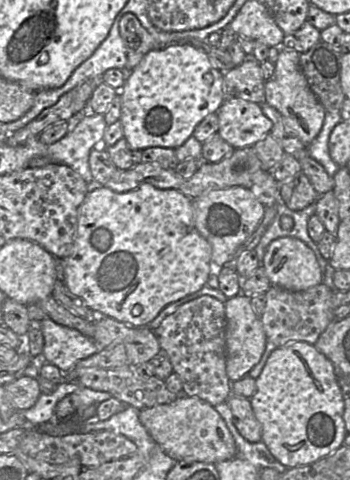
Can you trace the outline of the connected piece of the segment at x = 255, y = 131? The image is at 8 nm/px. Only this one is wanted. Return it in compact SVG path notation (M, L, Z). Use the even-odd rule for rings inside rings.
M226 98L217 111L218 134L235 149L252 147L272 130L272 121L263 113L260 104L241 98Z

